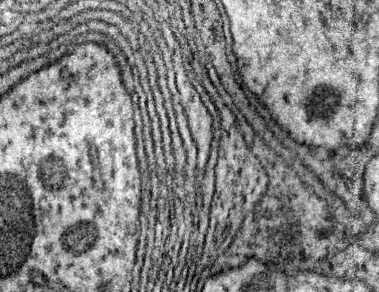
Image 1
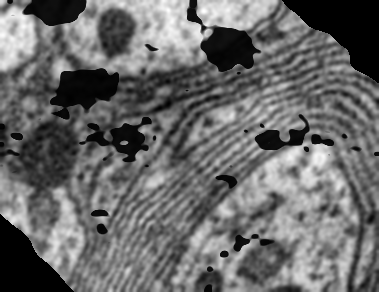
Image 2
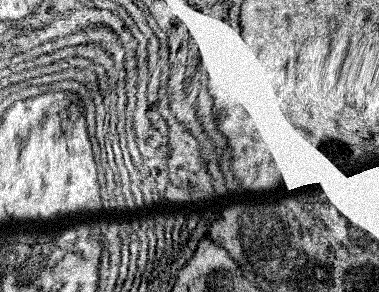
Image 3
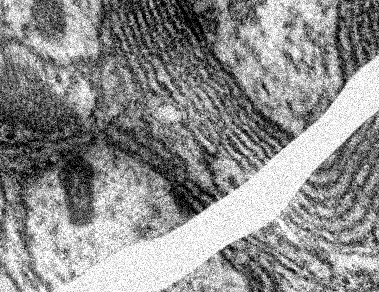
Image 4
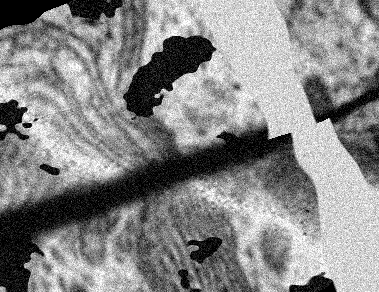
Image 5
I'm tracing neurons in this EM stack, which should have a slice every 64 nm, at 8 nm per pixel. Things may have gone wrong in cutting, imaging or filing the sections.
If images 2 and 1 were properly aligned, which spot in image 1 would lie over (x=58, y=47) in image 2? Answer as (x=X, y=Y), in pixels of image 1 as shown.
(x=351, y=158)

